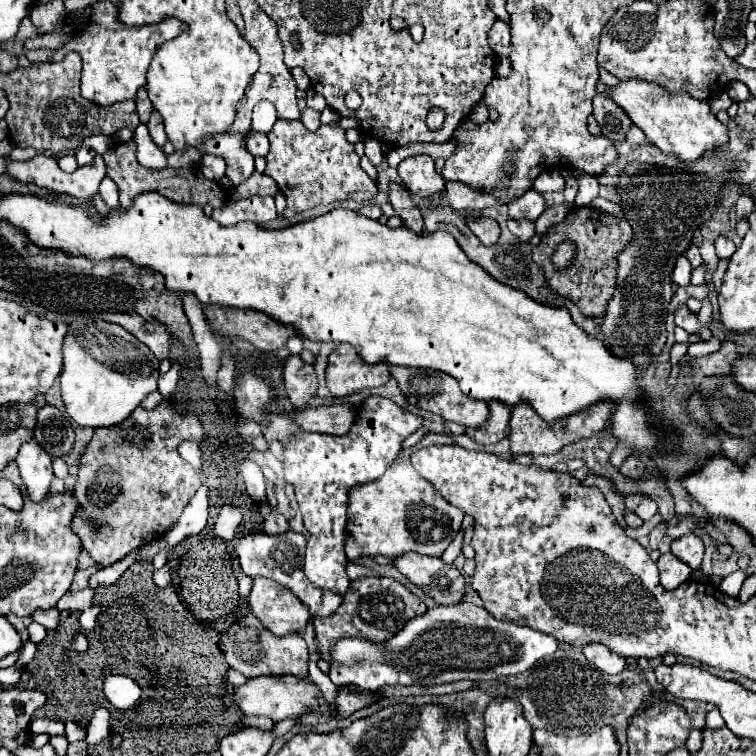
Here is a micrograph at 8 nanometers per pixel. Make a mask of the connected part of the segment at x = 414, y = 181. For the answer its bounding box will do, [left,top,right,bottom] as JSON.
[398,155,444,197]

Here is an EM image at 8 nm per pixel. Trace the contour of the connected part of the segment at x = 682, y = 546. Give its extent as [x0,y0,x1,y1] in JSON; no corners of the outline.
[670,533,704,569]

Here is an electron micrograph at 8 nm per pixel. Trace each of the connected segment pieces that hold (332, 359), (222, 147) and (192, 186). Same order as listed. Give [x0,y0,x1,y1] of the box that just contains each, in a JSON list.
[[326,343,390,397],[198,133,254,185],[102,141,226,207]]

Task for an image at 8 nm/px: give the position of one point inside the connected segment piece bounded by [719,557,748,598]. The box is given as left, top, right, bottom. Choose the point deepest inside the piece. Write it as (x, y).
(731, 584)

